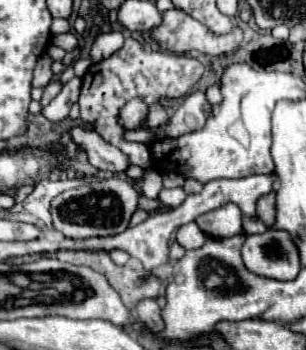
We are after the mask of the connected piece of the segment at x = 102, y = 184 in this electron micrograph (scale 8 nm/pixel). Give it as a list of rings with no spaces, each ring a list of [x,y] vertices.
[[[121,178],[109,180],[93,180],[79,188],[67,190],[51,200],[51,216],[53,228],[59,230],[65,238],[83,240],[83,238],[99,238],[99,236],[115,236],[121,234],[137,210],[139,190],[133,182]]]

